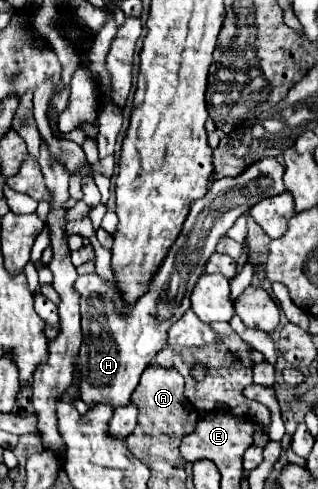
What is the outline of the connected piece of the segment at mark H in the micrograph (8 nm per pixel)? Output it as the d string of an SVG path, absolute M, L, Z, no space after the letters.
M268 157L262 159L254 165L250 165L242 175L238 177L226 177L220 181L214 181L208 189L208 193L198 199L196 203L192 203L190 215L184 223L184 229L180 233L180 237L176 239L176 243L172 245L168 257L164 259L162 267L158 269L158 273L154 275L150 289L146 295L142 295L134 305L126 305L128 307L128 315L118 313L118 307L114 305L114 295L120 297L120 291L116 289L114 283L106 283L102 281L96 273L92 275L82 275L76 279L74 287L80 293L80 311L82 311L82 347L80 347L80 367L82 367L82 401L92 407L96 403L108 403L112 409L116 407L124 407L130 403L130 395L138 385L138 379L142 375L142 371L152 363L152 359L156 357L156 353L166 345L168 339L168 329L190 309L190 295L192 295L192 287L196 285L196 279L200 279L200 275L204 275L204 267L210 259L210 255L216 251L216 243L226 235L226 231L236 223L236 219L246 213L252 205L256 205L260 199L266 197L274 197L286 191L284 183L282 183L282 175L284 175L284 167Z

